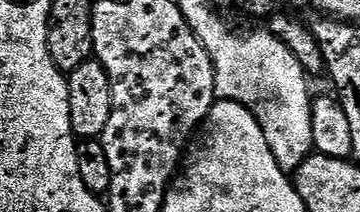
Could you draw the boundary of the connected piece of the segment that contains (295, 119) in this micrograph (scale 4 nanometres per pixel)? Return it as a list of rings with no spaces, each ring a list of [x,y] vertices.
[[[260,33],[260,67],[246,65],[246,108],[258,118],[264,137],[268,141],[268,149],[272,149],[272,157],[281,165],[282,170],[294,173],[314,151],[312,141],[312,94],[306,84],[306,73],[302,69],[303,60],[293,56],[289,47],[269,33]]]

